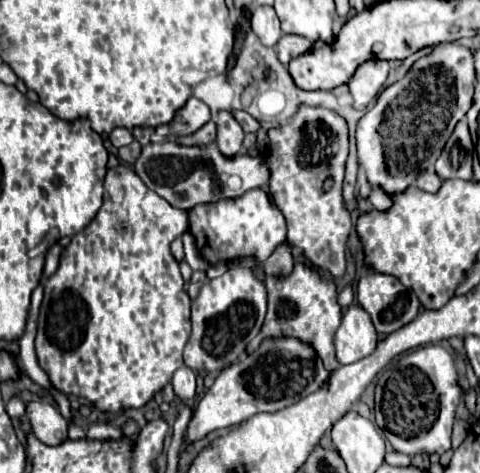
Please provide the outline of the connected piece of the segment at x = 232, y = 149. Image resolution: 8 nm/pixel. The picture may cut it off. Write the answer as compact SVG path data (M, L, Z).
M231 110L217 112L217 146L225 156L239 154L243 150L243 130L239 122L233 118Z

